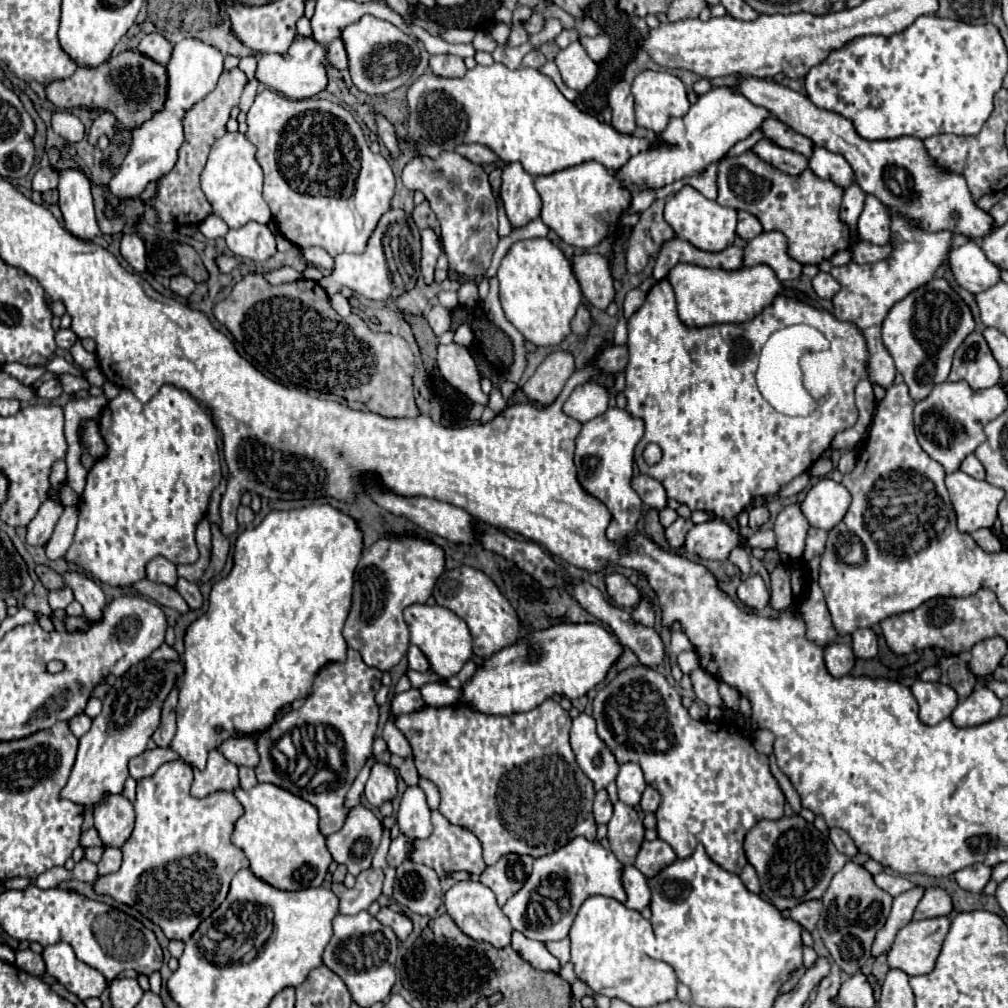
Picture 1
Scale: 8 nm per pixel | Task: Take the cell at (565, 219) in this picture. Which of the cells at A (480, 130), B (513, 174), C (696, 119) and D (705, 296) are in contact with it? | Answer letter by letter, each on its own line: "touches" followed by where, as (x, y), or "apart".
A: touches (577, 164)
B: touches (539, 196)
C: touches (618, 184)
D: apart

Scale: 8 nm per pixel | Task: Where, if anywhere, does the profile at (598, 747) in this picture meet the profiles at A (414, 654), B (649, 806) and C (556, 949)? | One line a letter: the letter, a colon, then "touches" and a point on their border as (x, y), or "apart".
A: apart
B: apart
C: apart

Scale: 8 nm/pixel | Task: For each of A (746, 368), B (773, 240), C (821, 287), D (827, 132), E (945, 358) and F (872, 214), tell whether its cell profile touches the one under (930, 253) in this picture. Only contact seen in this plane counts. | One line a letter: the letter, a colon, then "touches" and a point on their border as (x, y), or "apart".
A: touches (861, 334)
B: apart
C: touches (837, 282)
D: touches (918, 224)
E: touches (884, 318)
F: touches (890, 226)

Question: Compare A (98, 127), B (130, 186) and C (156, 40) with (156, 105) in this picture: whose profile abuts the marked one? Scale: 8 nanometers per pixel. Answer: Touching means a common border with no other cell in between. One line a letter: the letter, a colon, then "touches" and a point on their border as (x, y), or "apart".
A: touches (114, 117)
B: touches (165, 100)
C: touches (150, 58)

